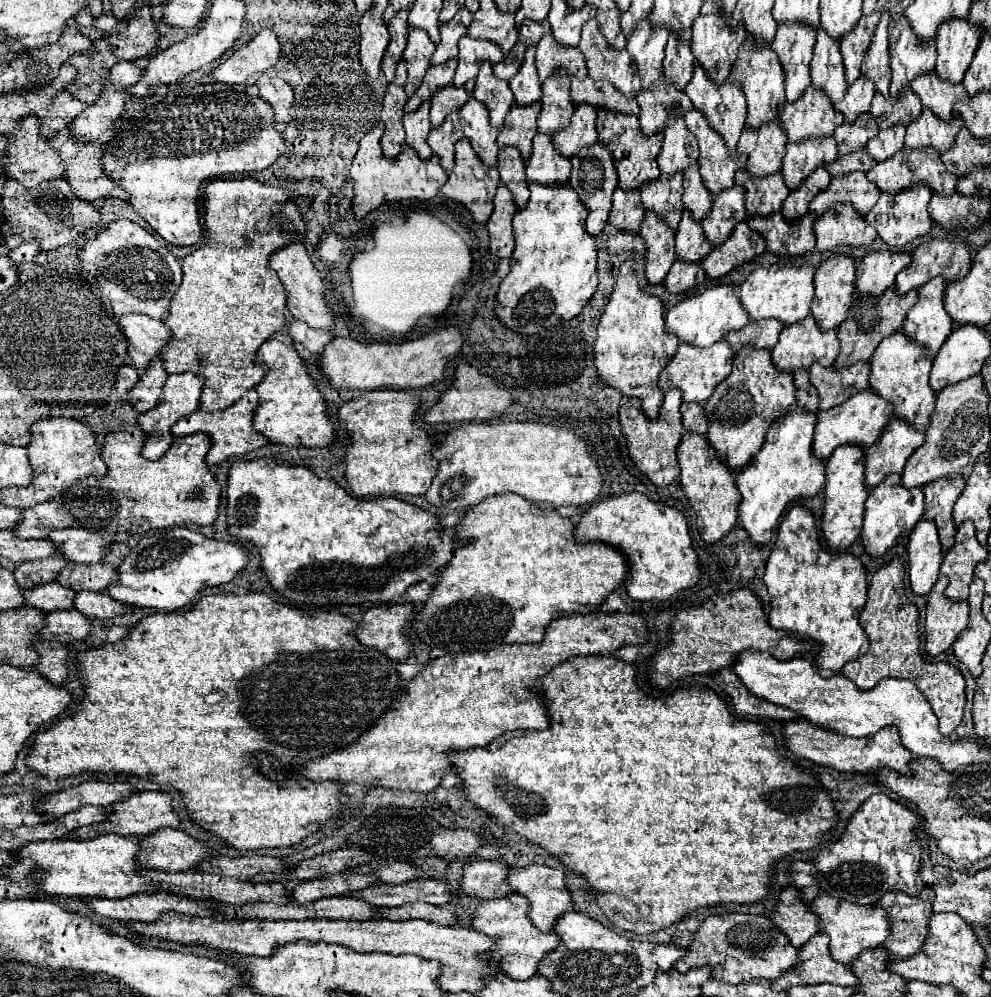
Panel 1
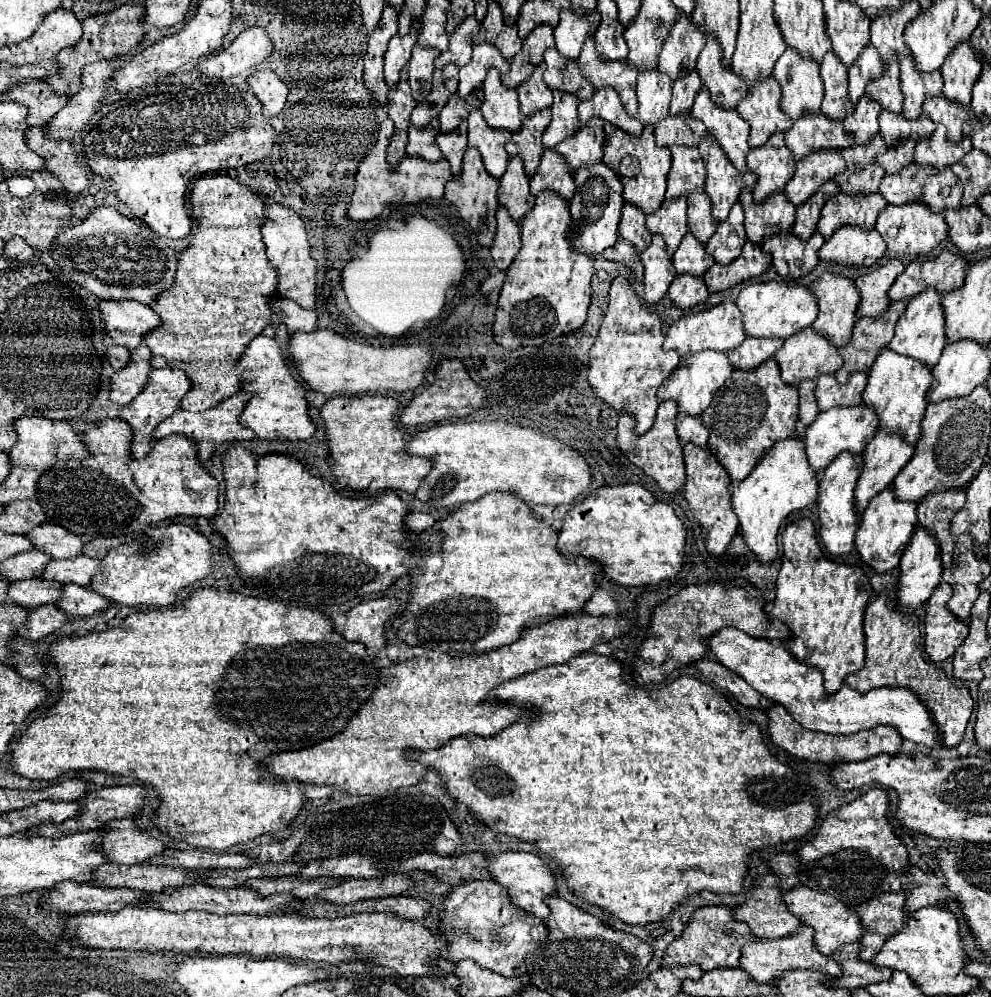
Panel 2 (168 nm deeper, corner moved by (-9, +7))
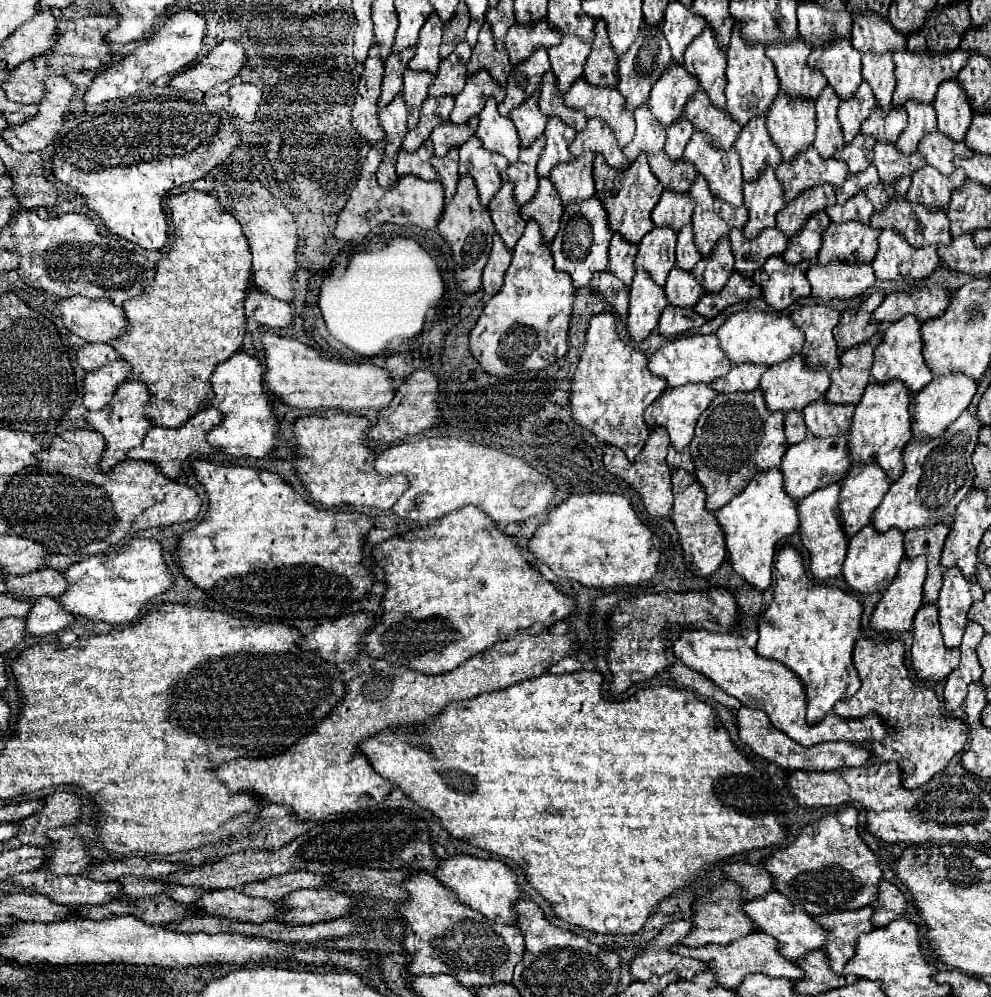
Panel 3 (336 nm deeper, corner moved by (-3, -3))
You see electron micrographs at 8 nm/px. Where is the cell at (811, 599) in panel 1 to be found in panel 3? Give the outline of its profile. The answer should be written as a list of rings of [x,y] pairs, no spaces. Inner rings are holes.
[[[785,546],[783,550],[779,550],[775,560],[775,570],[777,570],[777,580],[773,590],[773,602],[760,619],[759,639],[755,650],[759,656],[783,662],[791,672],[795,672],[801,678],[807,692],[807,722],[817,724],[833,710],[835,702],[851,698],[861,688],[851,652],[859,636],[863,606],[853,594],[841,592],[839,588],[833,586],[813,582],[807,576],[805,568],[801,566],[801,556],[793,546]]]

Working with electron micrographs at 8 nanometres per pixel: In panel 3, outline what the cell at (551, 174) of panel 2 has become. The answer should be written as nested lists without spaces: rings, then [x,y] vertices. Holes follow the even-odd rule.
[[[541,178],[535,198],[521,208],[523,220],[535,220],[543,232],[543,242],[551,244],[559,230],[561,214],[563,206],[553,190],[553,184],[549,182],[549,178]]]

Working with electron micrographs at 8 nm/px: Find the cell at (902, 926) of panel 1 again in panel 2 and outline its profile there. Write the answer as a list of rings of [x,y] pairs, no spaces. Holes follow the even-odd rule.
[[[879,894],[855,908],[865,924],[863,940],[861,940],[861,958],[871,960],[883,948],[891,934],[901,932],[907,926],[909,912],[905,910],[905,894]]]

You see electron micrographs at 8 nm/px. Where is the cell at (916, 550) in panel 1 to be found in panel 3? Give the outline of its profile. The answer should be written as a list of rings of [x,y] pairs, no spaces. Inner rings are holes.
[[[925,558],[903,560],[901,566],[899,566],[899,572],[895,576],[895,580],[883,592],[879,604],[875,606],[875,610],[871,614],[871,620],[869,620],[871,628],[875,628],[877,632],[905,632],[905,630],[911,630],[913,616],[915,616],[915,612],[923,604],[923,582],[925,582],[925,574],[927,574]]]

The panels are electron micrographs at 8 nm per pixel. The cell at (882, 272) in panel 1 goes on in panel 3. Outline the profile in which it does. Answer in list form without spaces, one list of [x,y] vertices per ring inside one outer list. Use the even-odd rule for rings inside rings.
[[[873,292],[857,312],[845,312],[841,316],[841,322],[835,328],[835,340],[841,352],[867,340],[867,326],[871,324],[871,314],[883,302],[883,298],[883,292]]]

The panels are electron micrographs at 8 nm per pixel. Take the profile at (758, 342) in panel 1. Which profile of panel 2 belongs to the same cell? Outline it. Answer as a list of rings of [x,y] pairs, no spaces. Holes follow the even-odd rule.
[[[747,336],[737,348],[727,352],[727,356],[735,368],[753,370],[759,364],[763,364],[767,358],[771,358],[781,346],[783,346],[783,340],[779,340],[779,338]]]

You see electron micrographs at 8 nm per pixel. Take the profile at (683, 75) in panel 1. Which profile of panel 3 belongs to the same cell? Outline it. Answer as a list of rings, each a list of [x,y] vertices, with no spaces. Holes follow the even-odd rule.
[[[681,118],[679,122],[675,122],[673,126],[667,128],[667,142],[665,142],[665,154],[669,160],[681,160],[683,150],[689,142],[693,134],[693,126],[691,122],[687,122],[685,118]]]

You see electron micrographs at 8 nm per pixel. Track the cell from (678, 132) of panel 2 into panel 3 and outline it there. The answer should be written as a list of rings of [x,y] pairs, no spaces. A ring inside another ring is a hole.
[[[659,152],[657,156],[649,156],[649,166],[653,176],[663,184],[663,190],[673,192],[689,192],[691,184],[697,178],[697,172],[689,162],[673,162],[665,156],[665,152]]]

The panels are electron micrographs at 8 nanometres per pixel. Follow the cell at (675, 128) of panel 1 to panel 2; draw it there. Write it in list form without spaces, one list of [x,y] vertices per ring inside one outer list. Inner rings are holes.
[[[671,148],[673,164],[667,176],[667,194],[665,200],[687,196],[689,192],[703,188],[705,184],[705,164],[699,156],[699,148]]]

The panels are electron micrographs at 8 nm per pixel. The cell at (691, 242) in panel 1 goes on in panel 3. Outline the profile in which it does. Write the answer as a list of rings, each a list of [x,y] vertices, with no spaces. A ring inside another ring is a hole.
[[[677,266],[669,272],[667,284],[665,284],[665,296],[671,306],[693,308],[703,294],[705,292],[703,292],[701,284],[695,280],[693,272],[679,270]]]

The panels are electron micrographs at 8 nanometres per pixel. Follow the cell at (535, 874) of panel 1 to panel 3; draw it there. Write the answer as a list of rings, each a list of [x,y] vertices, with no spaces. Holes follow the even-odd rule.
[[[465,854],[453,856],[443,860],[441,866],[437,866],[435,878],[443,882],[447,890],[457,894],[457,900],[461,900],[461,904],[481,912],[489,920],[497,924],[517,924],[517,914],[513,910],[513,904],[521,898],[521,892],[517,886],[517,876],[501,860],[483,860]]]

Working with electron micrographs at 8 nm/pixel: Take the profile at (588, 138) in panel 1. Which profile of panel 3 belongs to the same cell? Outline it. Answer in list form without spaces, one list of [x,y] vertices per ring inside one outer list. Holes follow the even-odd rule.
[[[583,154],[581,158],[573,158],[567,164],[559,164],[551,170],[549,180],[553,182],[561,204],[567,206],[571,202],[583,202],[585,198],[591,198],[595,194],[593,184],[593,158],[595,154]]]

